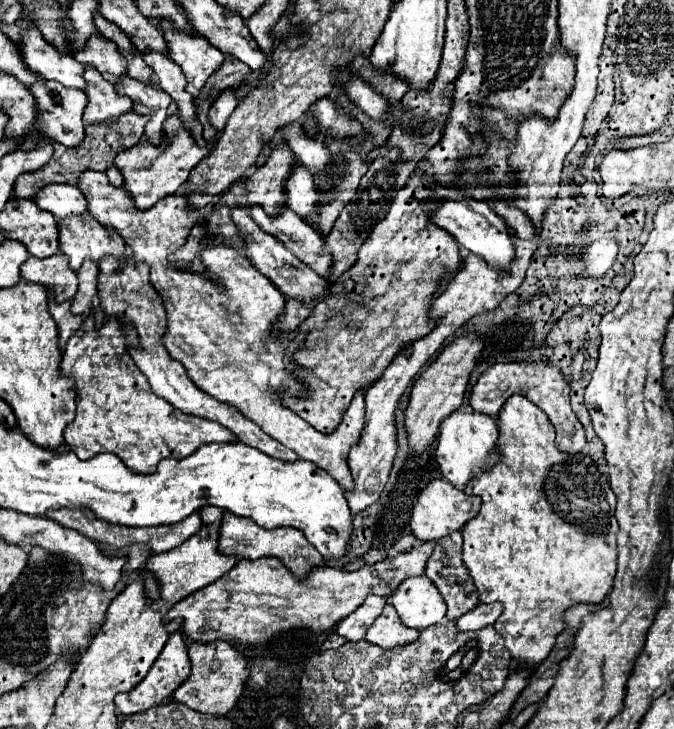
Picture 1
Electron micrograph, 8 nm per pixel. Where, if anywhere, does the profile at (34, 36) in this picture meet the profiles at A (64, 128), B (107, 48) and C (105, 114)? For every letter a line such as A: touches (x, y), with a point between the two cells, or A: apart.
A: touches (63, 84)
B: touches (77, 60)
C: touches (85, 79)

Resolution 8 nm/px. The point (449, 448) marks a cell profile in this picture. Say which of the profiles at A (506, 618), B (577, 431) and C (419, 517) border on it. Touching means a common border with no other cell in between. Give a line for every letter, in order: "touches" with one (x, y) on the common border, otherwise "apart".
A: touches (496, 463)
B: touches (481, 412)
C: touches (452, 484)

